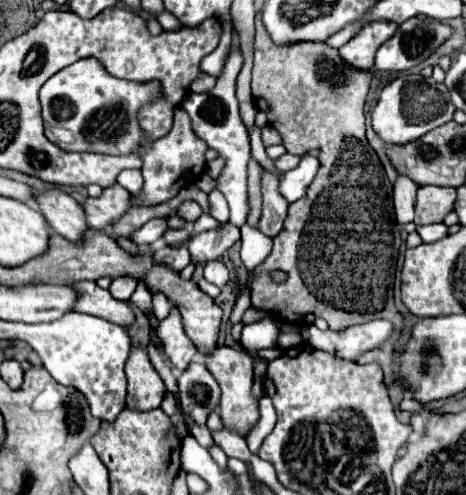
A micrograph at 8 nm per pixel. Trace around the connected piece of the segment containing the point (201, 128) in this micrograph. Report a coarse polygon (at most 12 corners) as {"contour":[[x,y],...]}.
{"contour":[[230,48],[216,86],[188,94],[194,134],[224,158],[216,188],[230,222],[248,216],[250,136],[238,114],[244,58]]}

